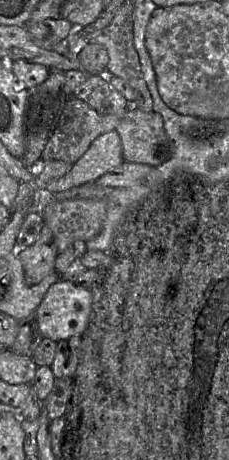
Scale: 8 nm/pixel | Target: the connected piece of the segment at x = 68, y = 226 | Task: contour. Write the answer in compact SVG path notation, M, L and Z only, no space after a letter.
M54 200L44 208L43 219L53 233L57 252L61 253L75 241L87 242L98 236L106 212L103 200Z

